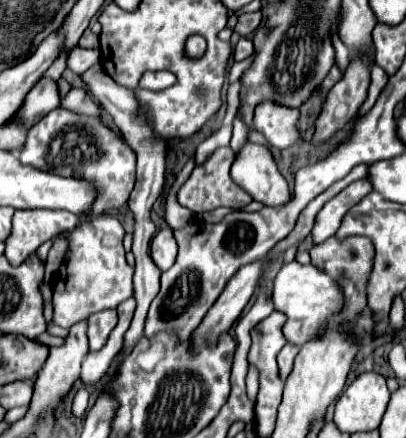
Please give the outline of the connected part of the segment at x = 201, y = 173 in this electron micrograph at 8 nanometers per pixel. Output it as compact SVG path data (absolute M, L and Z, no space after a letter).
M228 147L217 149L209 158L198 168L194 168L192 176L186 180L186 184L178 192L178 202L180 206L200 214L214 210L218 206L246 206L252 202L248 192L244 192L230 176L230 168L235 159L235 153Z

